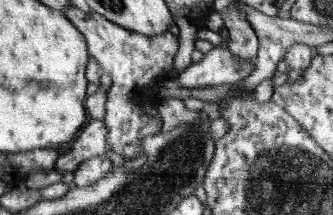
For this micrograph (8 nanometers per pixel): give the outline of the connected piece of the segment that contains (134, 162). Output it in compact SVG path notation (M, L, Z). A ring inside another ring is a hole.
M101 117L90 118L73 140L72 149L56 160L54 170L60 174L75 172L80 163L98 156L110 159L113 167L122 166L131 171L138 169L146 162L144 155L128 159L118 155L107 146L107 127Z

